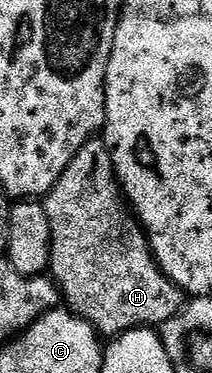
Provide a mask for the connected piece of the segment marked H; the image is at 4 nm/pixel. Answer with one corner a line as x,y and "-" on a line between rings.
104,138
90,139
83,149
79,149
79,153
75,153
71,165
67,165
43,202
47,221
51,221
51,278
61,291
64,306
91,324
98,336
116,337
140,327
157,329
181,312
187,296
158,267
145,228
133,214
117,181

